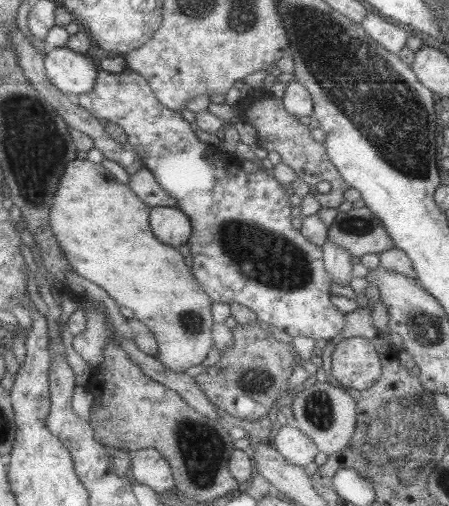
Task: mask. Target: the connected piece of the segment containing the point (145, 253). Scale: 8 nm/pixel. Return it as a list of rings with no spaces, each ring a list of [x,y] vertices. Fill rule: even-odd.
[[[75,158],[65,164],[51,202],[48,224],[69,268],[101,287],[118,306],[129,308],[134,318],[146,325],[156,339],[158,348],[155,357],[163,368],[180,373],[201,363],[213,345],[212,302],[199,288],[190,269],[184,265],[184,257],[178,249],[164,245],[153,236],[148,224],[149,207],[133,193],[128,184],[119,183],[101,164],[86,158]]]

